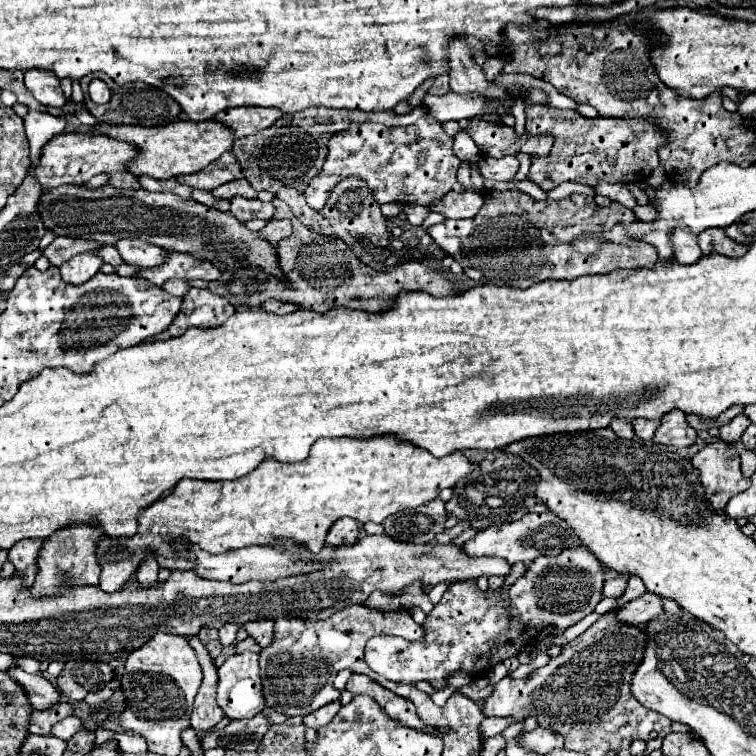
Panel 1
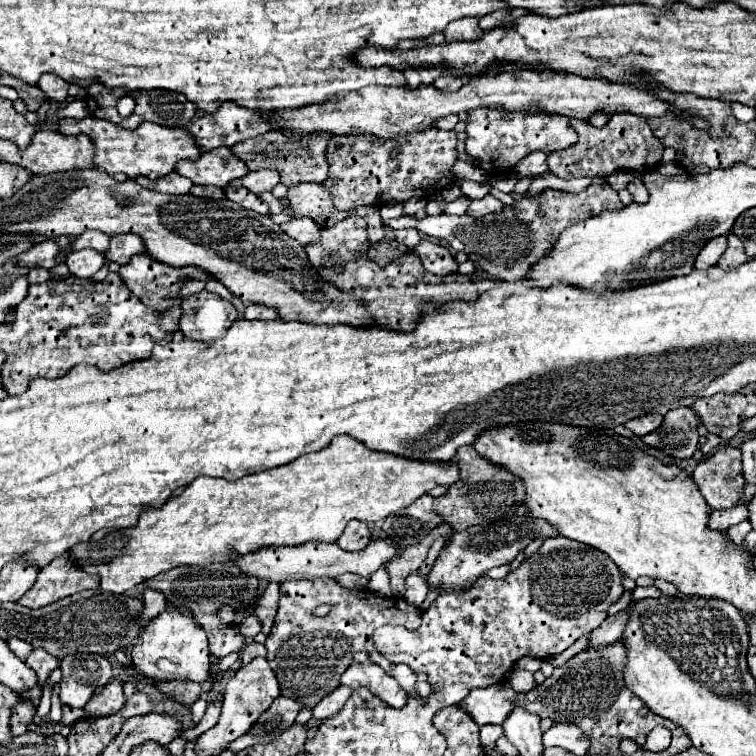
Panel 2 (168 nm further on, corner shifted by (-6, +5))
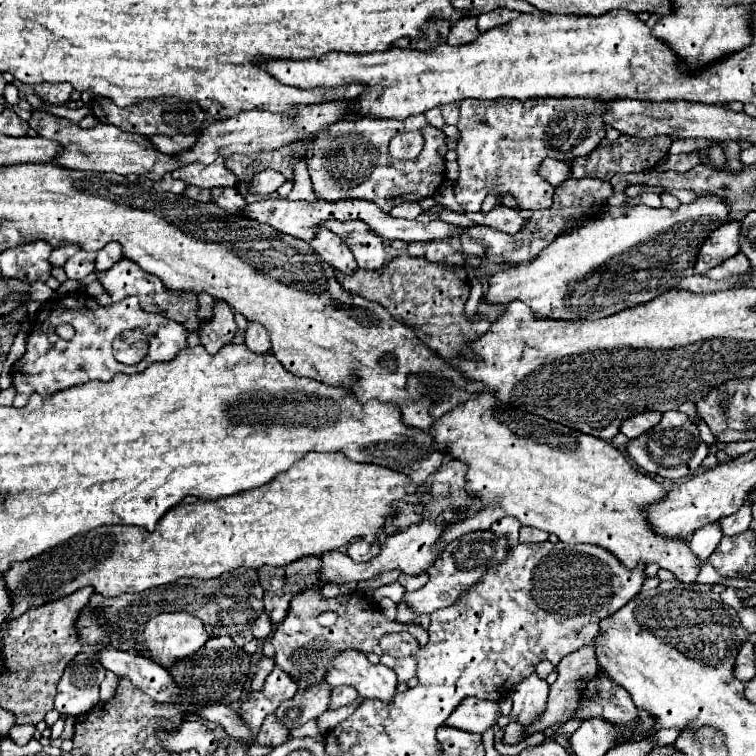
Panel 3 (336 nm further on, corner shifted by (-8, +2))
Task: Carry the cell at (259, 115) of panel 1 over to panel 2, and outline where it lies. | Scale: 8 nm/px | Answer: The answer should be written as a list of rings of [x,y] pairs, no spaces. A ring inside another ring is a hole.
[[[233,101],[221,103],[221,107],[201,119],[193,119],[187,129],[195,135],[195,143],[205,151],[227,145],[233,147],[243,139],[257,137],[273,129],[273,123],[267,119],[265,111],[247,109]]]

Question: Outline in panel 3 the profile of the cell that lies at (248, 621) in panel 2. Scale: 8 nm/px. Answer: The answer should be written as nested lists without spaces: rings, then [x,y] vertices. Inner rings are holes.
[[[263,612],[263,614],[255,620],[255,624],[253,624],[253,636],[255,636],[257,640],[265,640],[271,632],[273,632],[273,626],[271,626],[269,614]]]

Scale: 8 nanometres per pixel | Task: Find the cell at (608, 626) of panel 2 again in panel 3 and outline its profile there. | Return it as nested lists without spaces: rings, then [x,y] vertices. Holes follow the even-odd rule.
[[[593,644],[583,646],[581,650],[565,656],[557,666],[557,682],[553,686],[549,686],[549,700],[547,700],[545,712],[531,726],[525,728],[523,736],[545,732],[547,728],[559,728],[567,720],[571,720],[575,716],[575,710],[579,708],[579,698],[581,698],[581,690],[585,688],[585,682],[593,680],[597,676],[597,670],[599,670],[599,666],[597,666],[597,660],[593,654]]]

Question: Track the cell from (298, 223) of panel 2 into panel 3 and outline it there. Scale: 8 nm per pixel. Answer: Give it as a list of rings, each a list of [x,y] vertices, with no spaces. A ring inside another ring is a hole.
[[[327,228],[319,230],[317,238],[315,238],[315,242],[311,242],[311,246],[325,262],[329,262],[341,274],[353,274],[357,270],[357,262],[355,262],[351,250],[331,230],[327,230]]]

